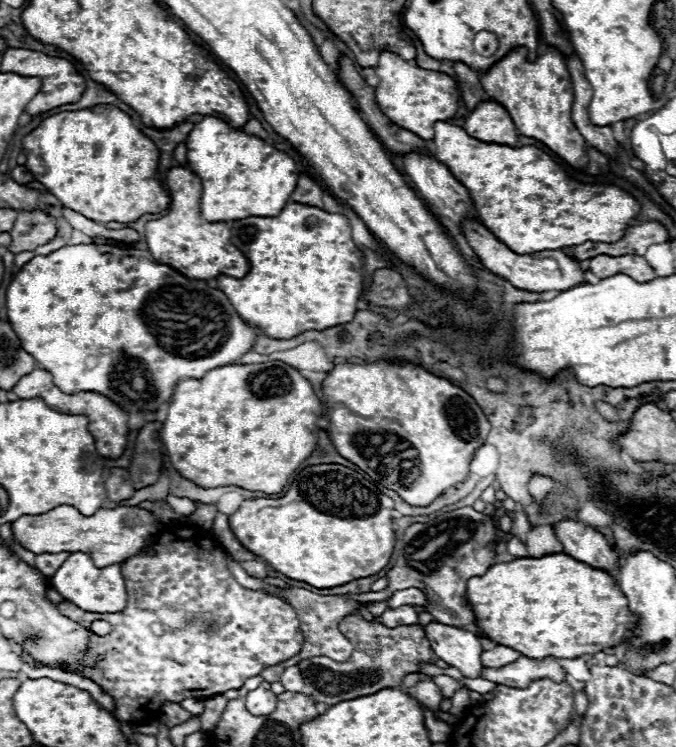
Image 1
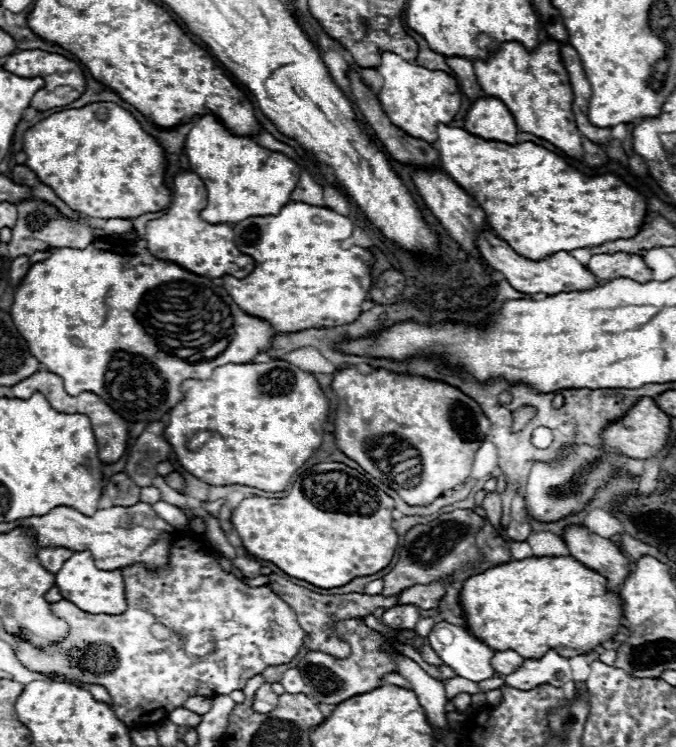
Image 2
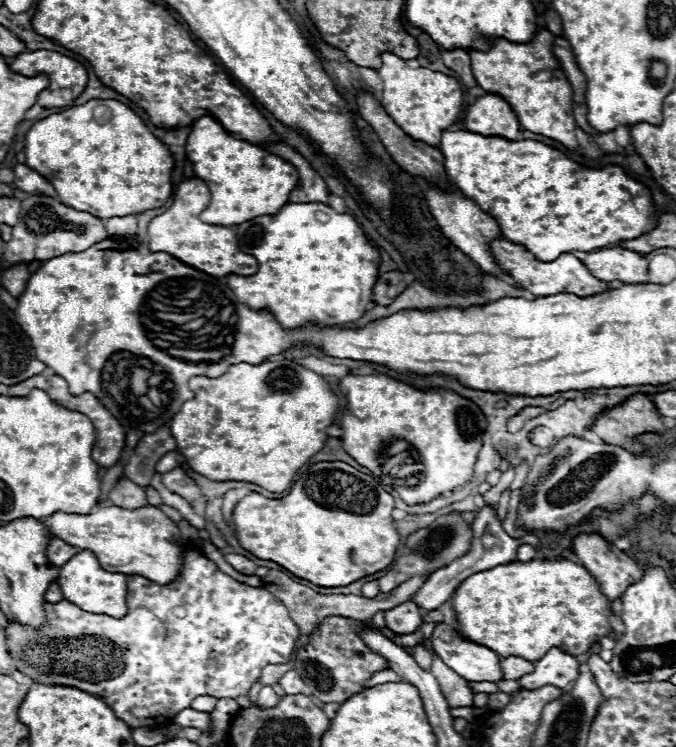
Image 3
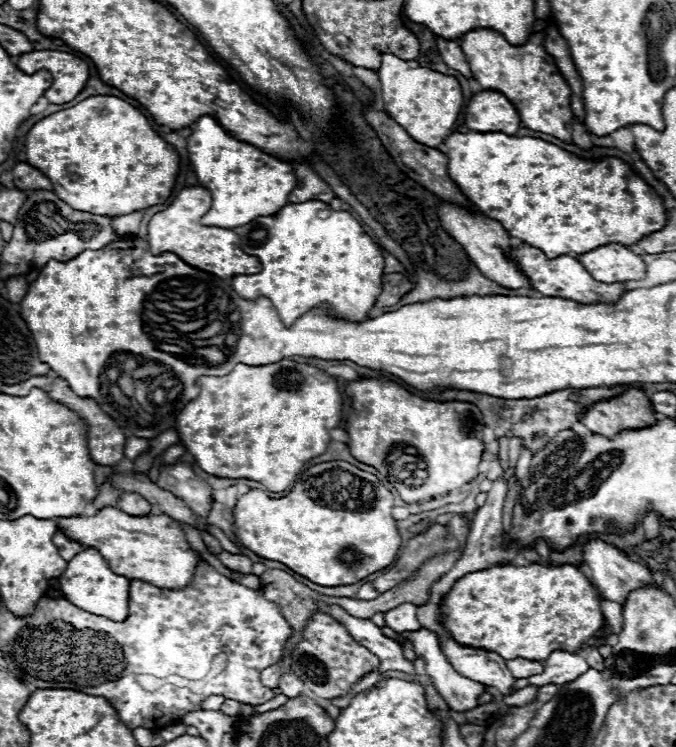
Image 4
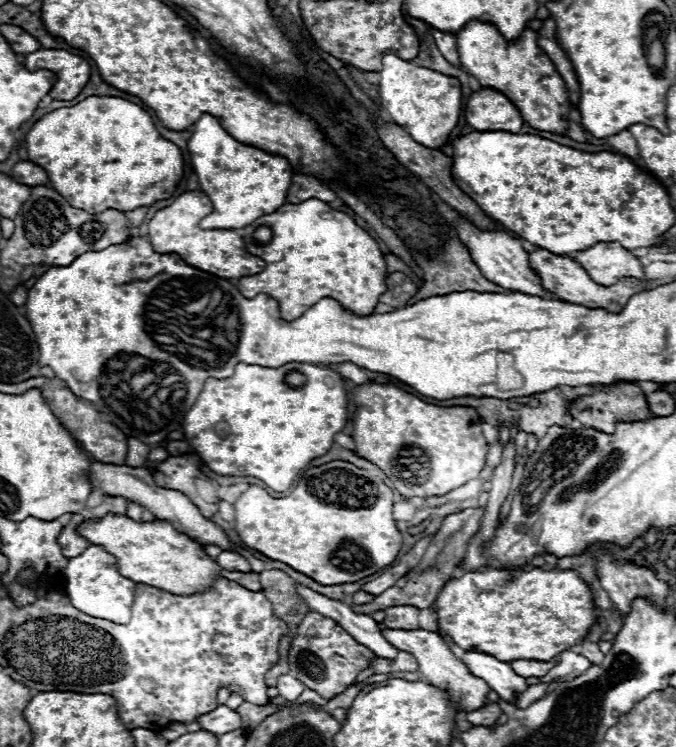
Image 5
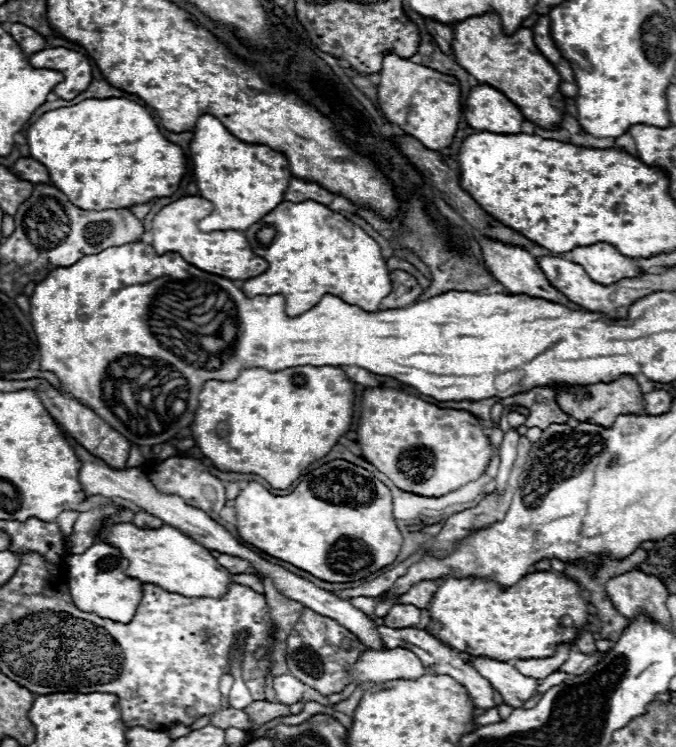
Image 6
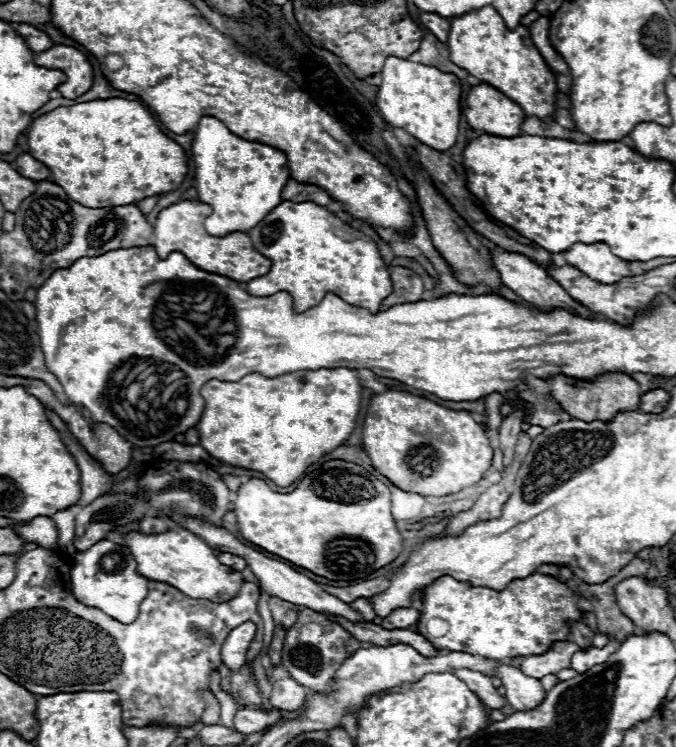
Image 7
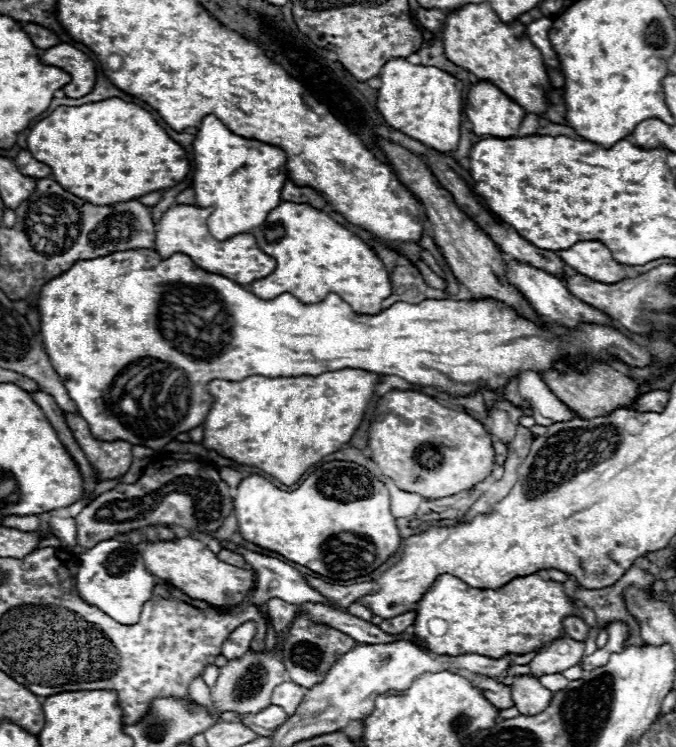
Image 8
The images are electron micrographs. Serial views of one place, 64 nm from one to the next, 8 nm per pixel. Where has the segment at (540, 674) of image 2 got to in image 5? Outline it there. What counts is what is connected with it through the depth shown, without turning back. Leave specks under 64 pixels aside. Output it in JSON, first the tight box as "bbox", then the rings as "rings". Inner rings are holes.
{"bbox":[538,650,592,682],"rings":[[[564,650],[560,656],[558,656],[558,664],[544,676],[544,678],[538,678],[540,682],[548,682],[548,680],[552,680],[552,678],[562,678],[562,680],[566,680],[566,678],[576,678],[576,676],[580,676],[580,674],[584,674],[590,666],[592,666],[592,662],[588,662],[588,658],[584,658],[582,654],[574,654],[574,652],[570,652],[570,650]]]}

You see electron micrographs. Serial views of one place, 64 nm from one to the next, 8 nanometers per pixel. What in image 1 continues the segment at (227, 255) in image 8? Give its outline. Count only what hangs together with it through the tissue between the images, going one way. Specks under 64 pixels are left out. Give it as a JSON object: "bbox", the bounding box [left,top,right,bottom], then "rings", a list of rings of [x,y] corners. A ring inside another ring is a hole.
{"bbox":[146,168,250,280],"rings":[[[172,168],[166,174],[166,184],[172,196],[168,212],[146,224],[146,244],[158,264],[168,264],[188,278],[208,280],[220,274],[244,278],[250,270],[248,258],[230,242],[232,232],[226,222],[206,222],[200,216],[202,180],[190,168]]]}

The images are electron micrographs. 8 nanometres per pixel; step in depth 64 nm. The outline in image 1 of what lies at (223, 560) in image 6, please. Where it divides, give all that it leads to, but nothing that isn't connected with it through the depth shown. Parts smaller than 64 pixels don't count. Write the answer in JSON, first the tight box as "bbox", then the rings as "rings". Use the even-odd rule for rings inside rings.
{"bbox":[242,560,268,578],"rings":[[[252,560],[252,562],[242,562],[242,568],[252,576],[252,578],[264,578],[268,576],[268,566],[260,560]]]}

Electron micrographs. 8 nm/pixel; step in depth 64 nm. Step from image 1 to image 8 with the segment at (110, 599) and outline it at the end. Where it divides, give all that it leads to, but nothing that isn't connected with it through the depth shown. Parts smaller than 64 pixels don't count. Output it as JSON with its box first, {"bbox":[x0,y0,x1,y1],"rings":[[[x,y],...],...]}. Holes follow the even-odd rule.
{"bbox":[76,540,158,626],"rings":[[[118,540],[98,542],[94,548],[88,548],[78,556],[78,574],[76,574],[76,590],[80,598],[88,604],[106,612],[112,620],[130,626],[136,624],[142,612],[144,602],[152,598],[154,584],[158,582],[144,566],[144,560],[138,552],[138,546]]]}

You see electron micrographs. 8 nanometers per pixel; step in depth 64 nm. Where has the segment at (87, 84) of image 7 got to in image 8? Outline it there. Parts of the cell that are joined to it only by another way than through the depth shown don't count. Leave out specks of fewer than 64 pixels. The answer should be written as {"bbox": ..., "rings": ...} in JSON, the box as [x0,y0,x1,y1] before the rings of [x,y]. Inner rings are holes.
{"bbox":[40,44,96,98],"rings":[[[58,44],[44,50],[40,60],[44,64],[58,66],[72,76],[72,82],[62,88],[68,98],[82,98],[92,92],[96,84],[96,68],[94,62],[82,50],[70,44]]]}

